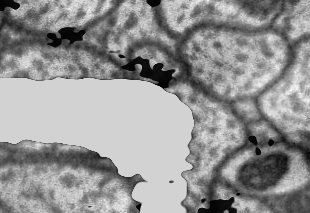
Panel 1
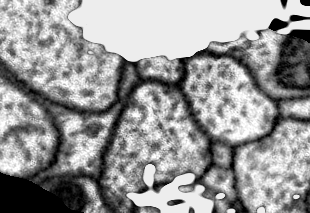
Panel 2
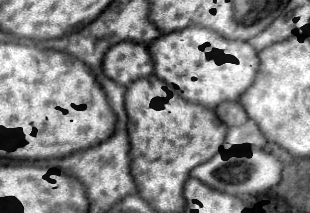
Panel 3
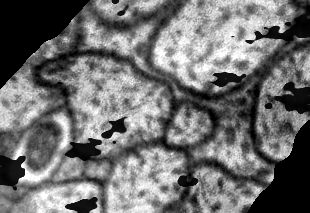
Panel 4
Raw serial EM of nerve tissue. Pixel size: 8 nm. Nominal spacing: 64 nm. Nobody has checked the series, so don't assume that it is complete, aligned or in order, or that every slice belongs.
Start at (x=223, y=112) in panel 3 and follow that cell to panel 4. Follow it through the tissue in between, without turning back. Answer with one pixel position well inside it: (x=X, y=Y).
(x=98, y=171)

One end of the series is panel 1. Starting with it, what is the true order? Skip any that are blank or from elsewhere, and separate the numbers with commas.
1, 4, 2, 3

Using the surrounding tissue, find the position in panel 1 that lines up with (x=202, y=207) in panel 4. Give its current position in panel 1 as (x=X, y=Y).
(x=198, y=3)

